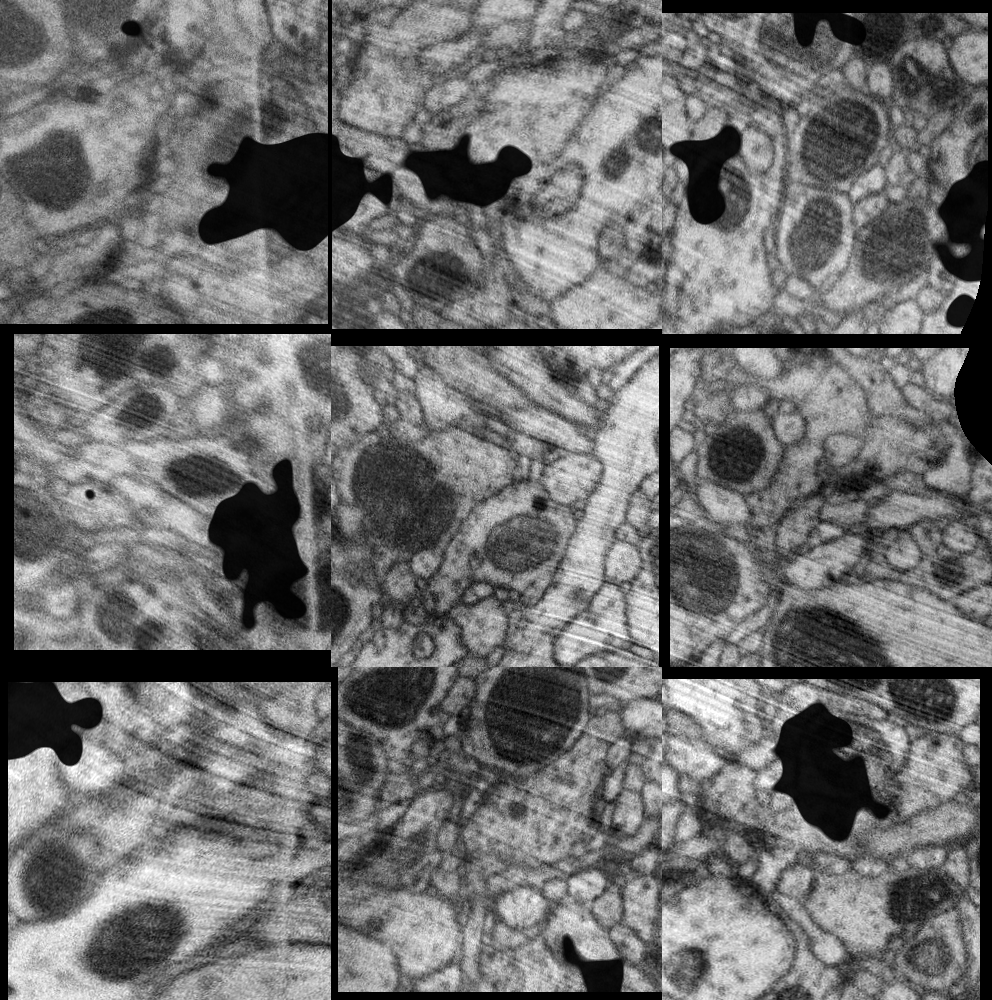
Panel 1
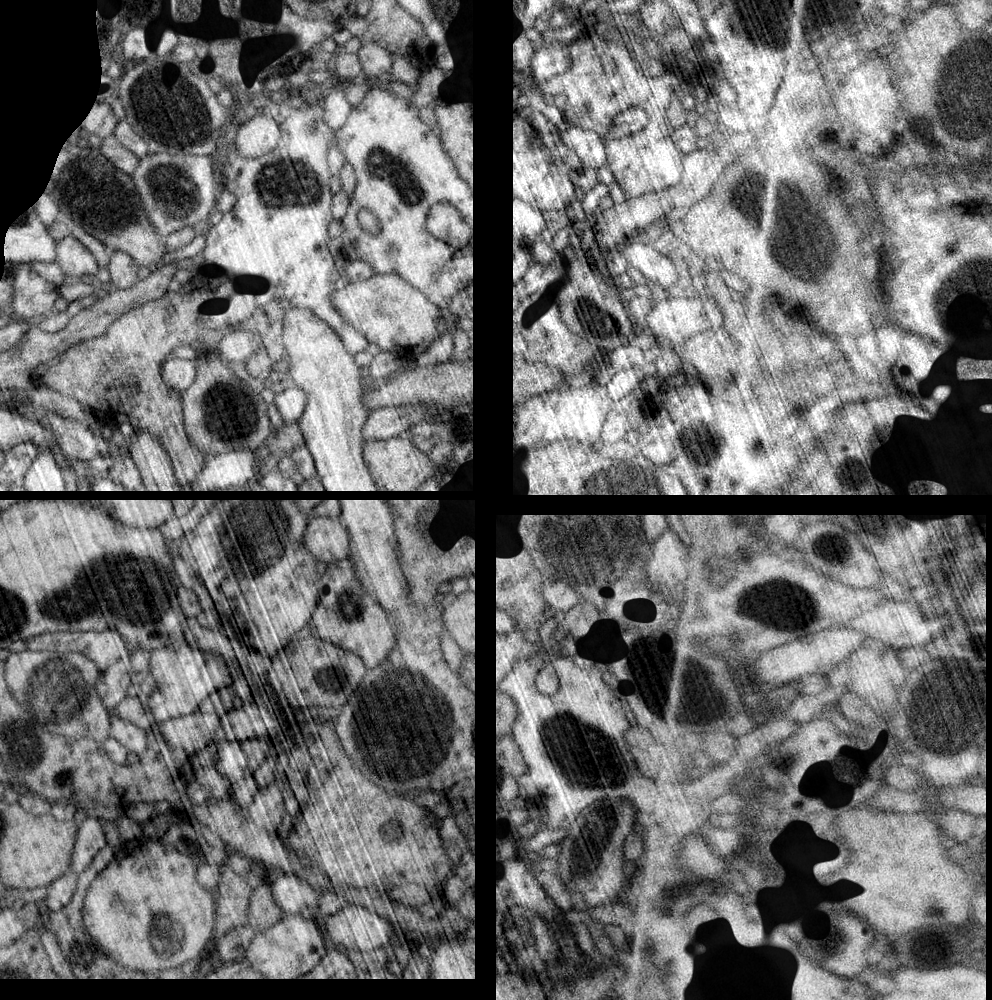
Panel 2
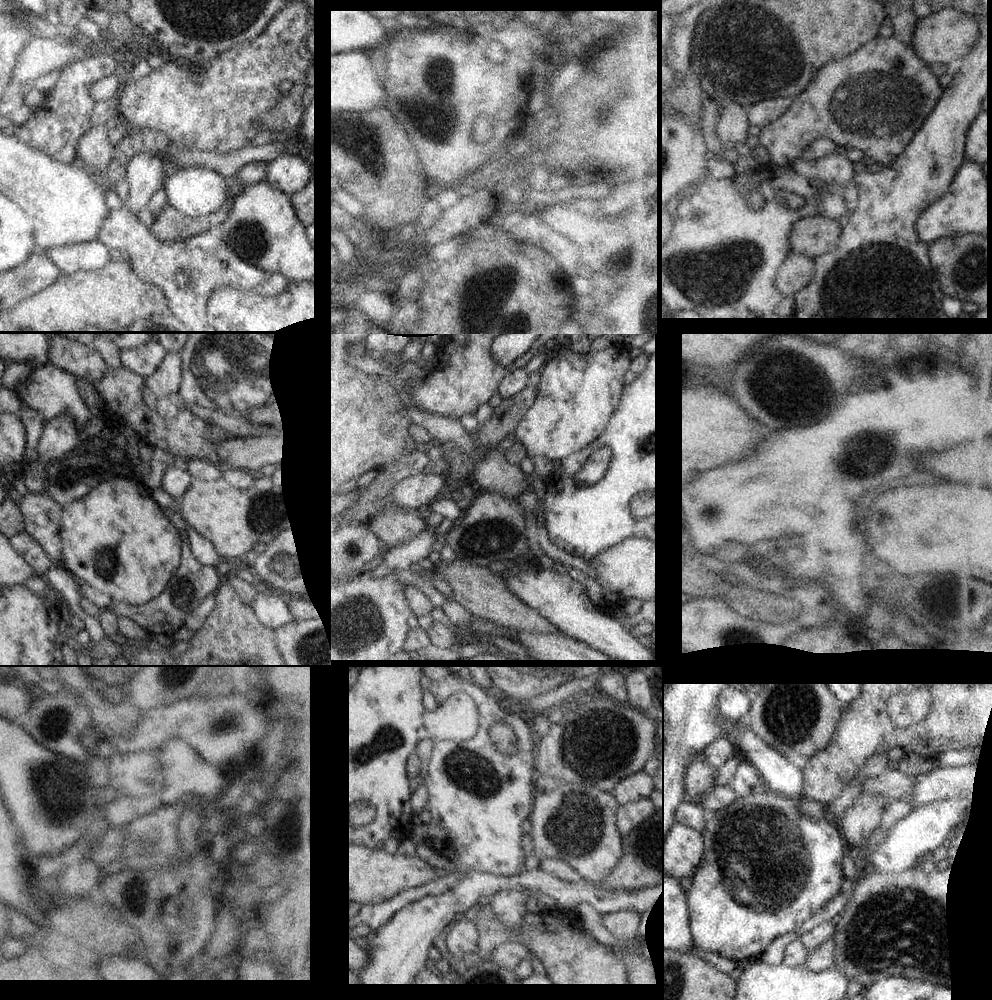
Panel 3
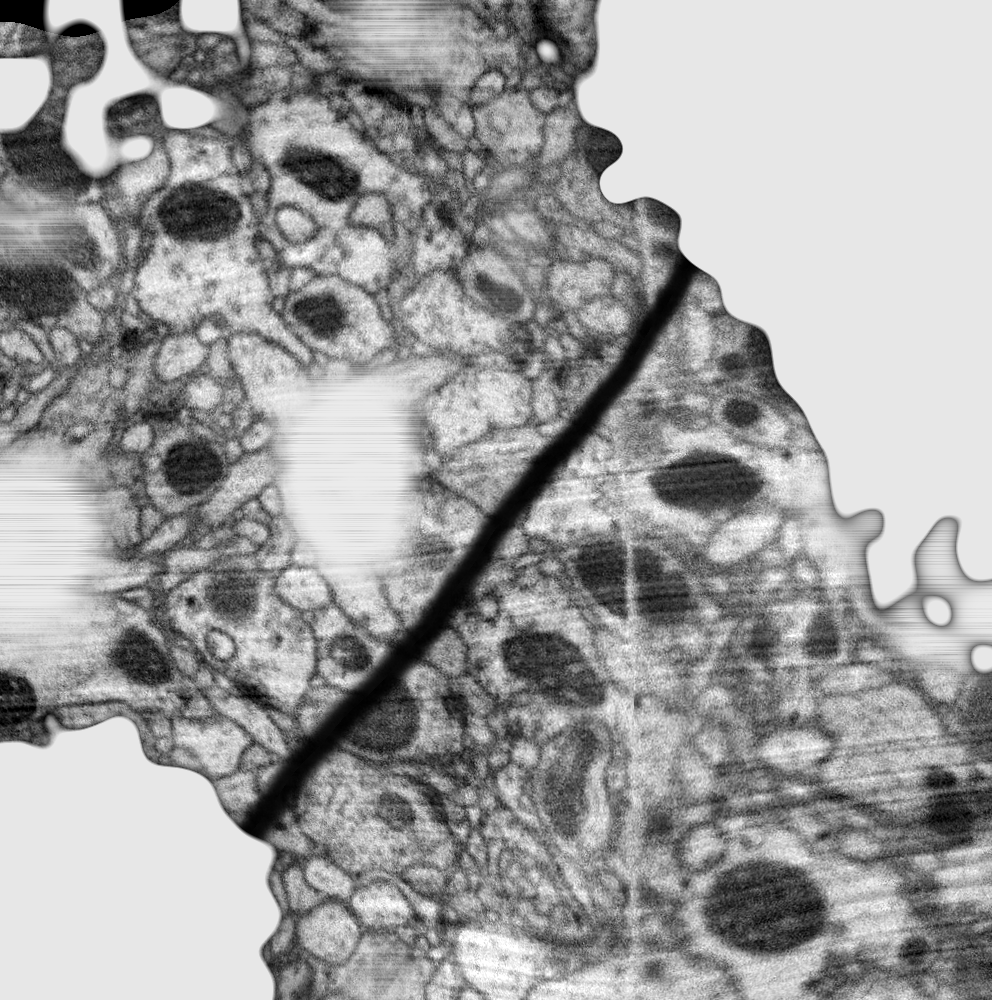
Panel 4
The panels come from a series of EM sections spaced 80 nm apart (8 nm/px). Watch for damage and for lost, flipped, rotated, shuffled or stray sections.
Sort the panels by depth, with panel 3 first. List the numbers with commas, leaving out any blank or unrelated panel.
3, 1, 2, 4

